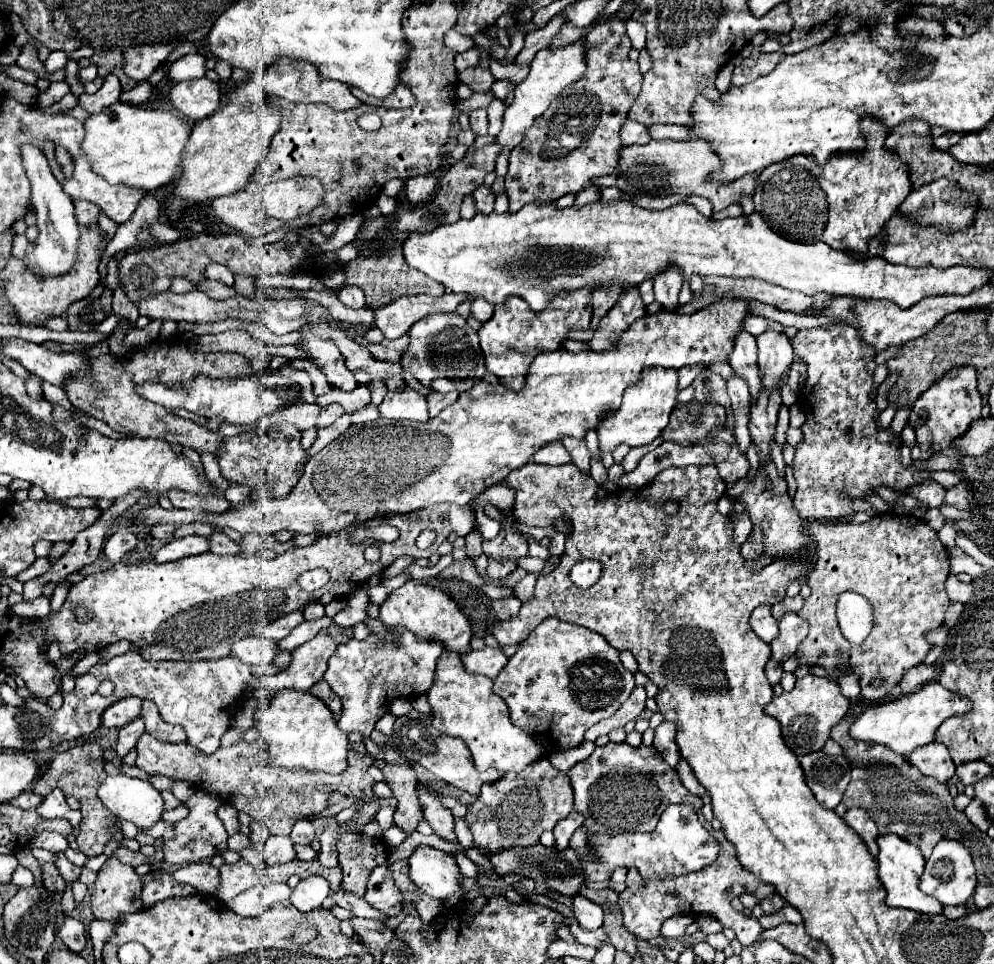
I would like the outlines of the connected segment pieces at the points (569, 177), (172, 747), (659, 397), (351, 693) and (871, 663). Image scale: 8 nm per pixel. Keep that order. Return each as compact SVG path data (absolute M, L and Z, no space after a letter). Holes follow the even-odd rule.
M611 18L589 30L585 76L557 96L557 108L553 110L551 106L551 118L537 120L535 126L527 130L523 142L511 152L505 176L505 194L511 214L525 204L555 202L565 194L577 194L591 188L593 178L615 170L619 150L623 150L619 130L639 96L643 80L637 62L629 60L629 50L631 40L623 20Z
M143 734L137 742L137 762L135 766L145 770L147 774L159 774L173 780L185 780L195 788L205 788L211 794L225 798L227 804L235 806L241 812L247 812L253 820L263 820L271 834L289 834L291 826L307 814L317 814L327 808L327 798L331 792L341 792L345 796L355 796L359 800L373 798L373 778L369 776L367 768L373 764L371 754L357 754L349 752L349 768L339 774L319 774L309 770L281 770L277 766L269 766L263 762L265 742L237 742L227 748L219 748L215 754L205 756L203 752L195 750L191 744L171 744L159 742L151 734Z
M643 370L643 378L631 388L625 390L623 402L611 418L605 418L603 424L597 428L599 434L599 448L601 452L613 452L615 446L643 446L653 442L663 428L669 424L669 416L677 402L677 372L675 370Z
M401 630L399 642L395 642L389 632L385 642L387 644L379 648L373 634L365 640L351 638L349 642L337 646L337 658L333 656L329 660L329 668L325 672L327 684L343 702L339 728L345 732L359 732L363 736L363 743L348 745L349 750L356 750L361 754L366 752L365 740L369 740L375 722L383 716L381 710L385 708L385 704L399 696L415 698L419 694L425 694L435 678L435 662L439 654L443 654L439 642L421 642L407 630Z
M893 512L875 514L869 522L853 524L853 522L807 522L809 536L817 544L817 558L807 574L807 584L811 588L811 596L805 600L799 610L801 618L807 618L811 630L809 636L801 642L795 652L795 660L799 666L819 666L827 670L829 680L839 680L845 674L857 674L861 684L861 696L865 700L879 700L891 692L903 678L903 674L921 664L931 650L931 644L925 640L925 634L943 626L945 612L949 608L949 598L945 592L945 580L949 576L949 554L947 548L937 538L937 532L929 528L923 520L915 516L899 516ZM851 590L869 600L873 606L873 630L863 640L863 644L853 646L839 630L837 622L837 598L841 592ZM873 676L885 678L881 688L871 688L869 680Z

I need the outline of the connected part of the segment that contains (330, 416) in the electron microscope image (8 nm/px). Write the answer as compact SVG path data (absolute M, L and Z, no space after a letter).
M331 404L331 406L325 406L323 410L321 410L321 414L319 414L319 418L317 418L317 426L319 428L325 428L327 424L331 424L331 422L335 422L339 416L343 414L343 406L339 406L339 404Z

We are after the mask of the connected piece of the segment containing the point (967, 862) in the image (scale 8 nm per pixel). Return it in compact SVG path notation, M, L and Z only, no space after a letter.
M943 838L943 842L935 846L931 858L925 864L925 872L919 878L919 890L923 890L923 894L935 896L945 906L949 904L961 906L969 902L975 888L977 888L977 874L975 874L975 866L969 850L961 842L955 842L953 838Z

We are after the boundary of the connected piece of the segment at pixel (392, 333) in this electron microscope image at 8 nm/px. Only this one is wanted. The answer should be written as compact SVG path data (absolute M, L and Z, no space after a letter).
M443 294L439 298L433 296L401 296L391 304L385 304L381 308L375 310L375 326L385 334L387 340L395 340L401 338L417 320L421 320L427 314L435 314L435 312L455 312L457 304L465 300L465 294Z

